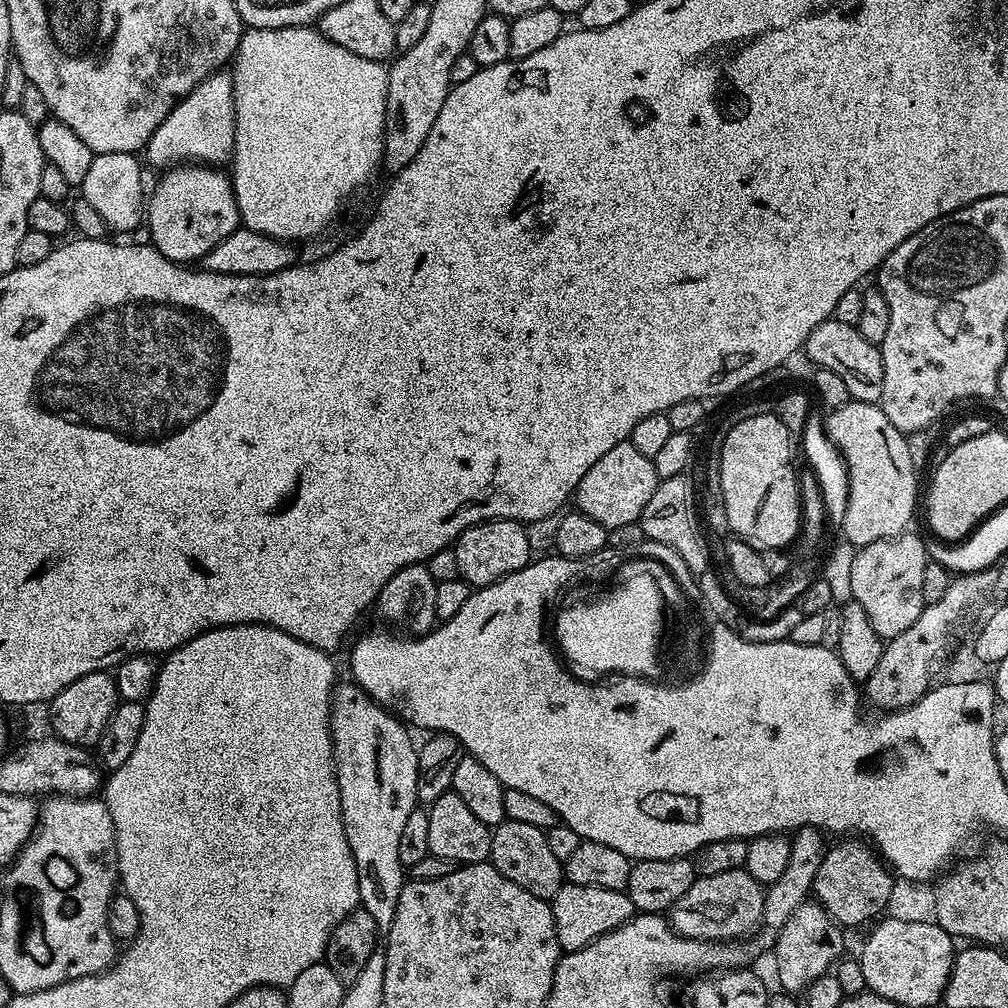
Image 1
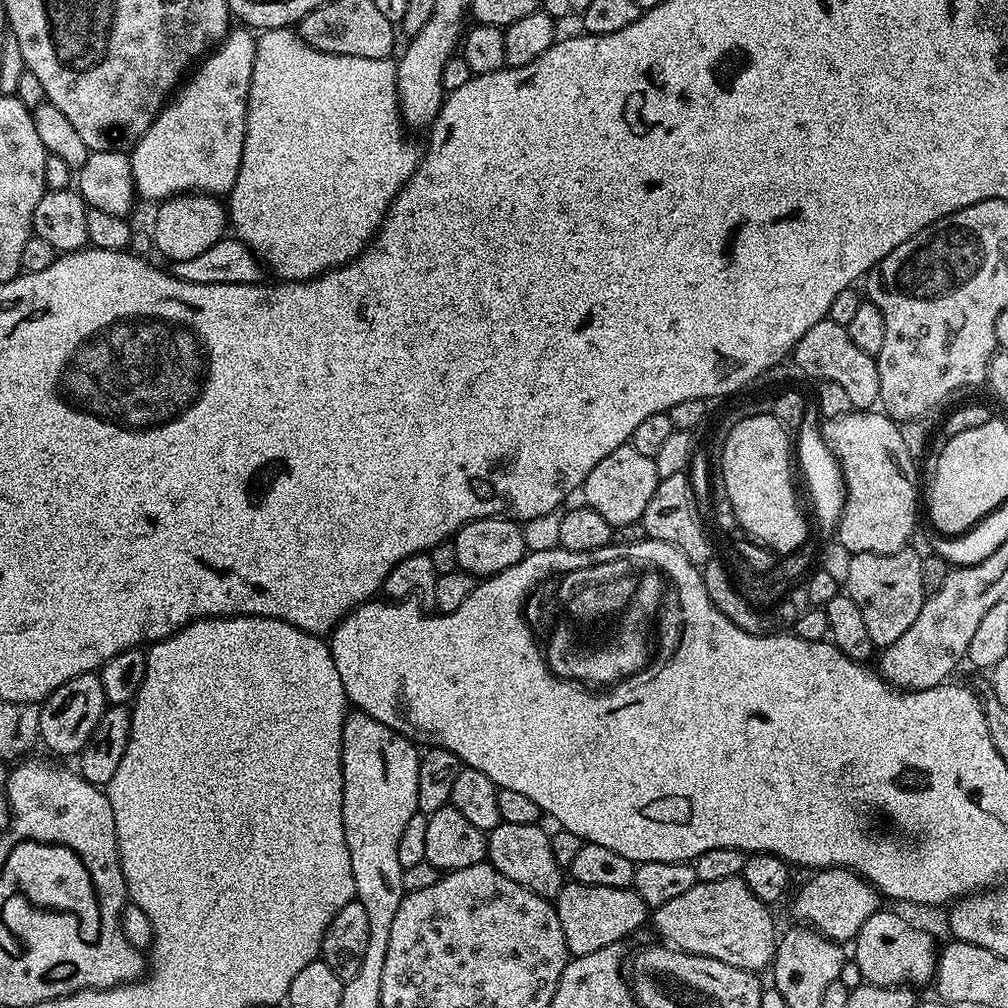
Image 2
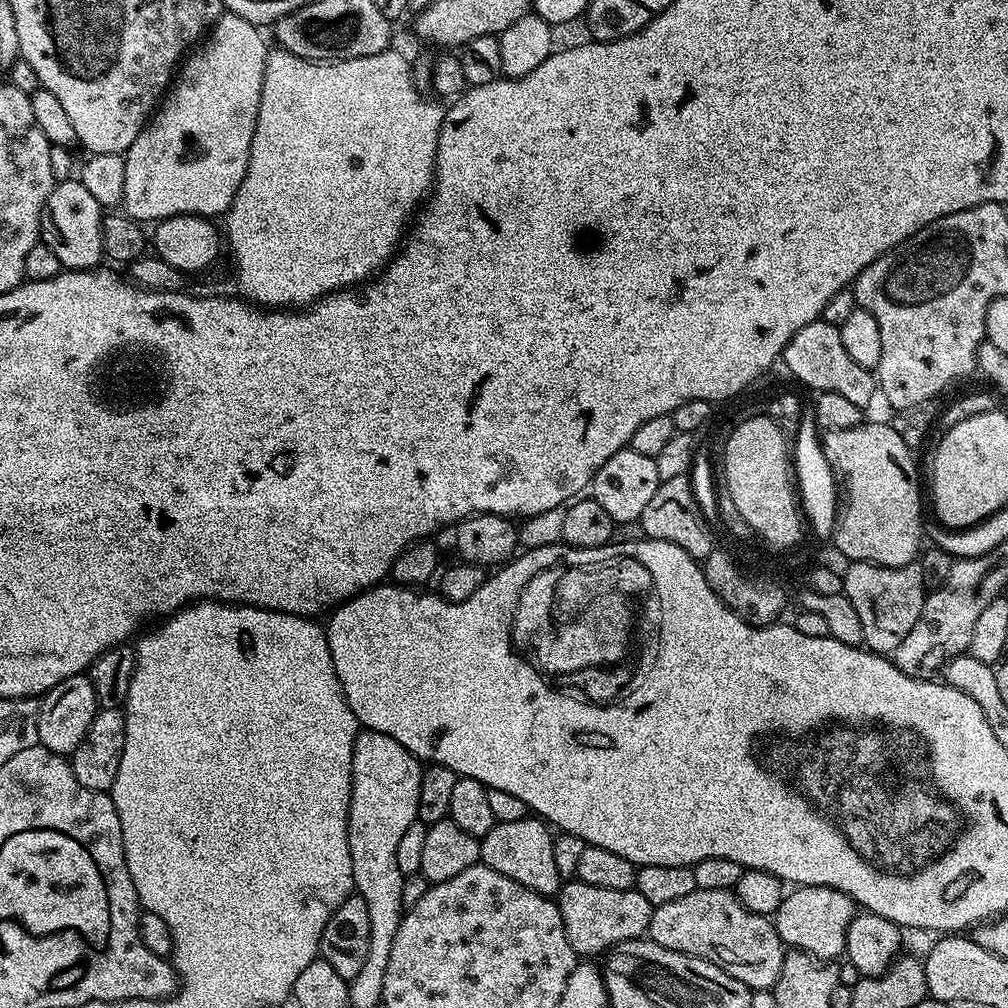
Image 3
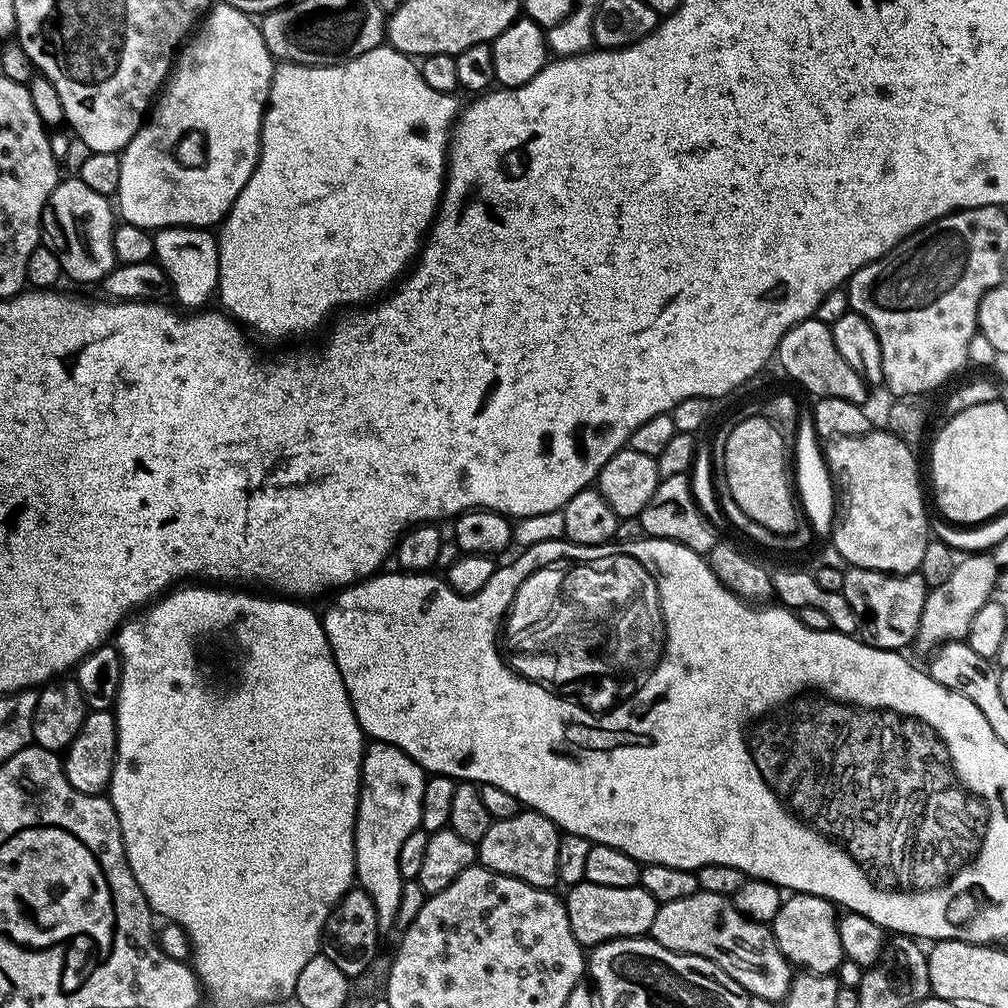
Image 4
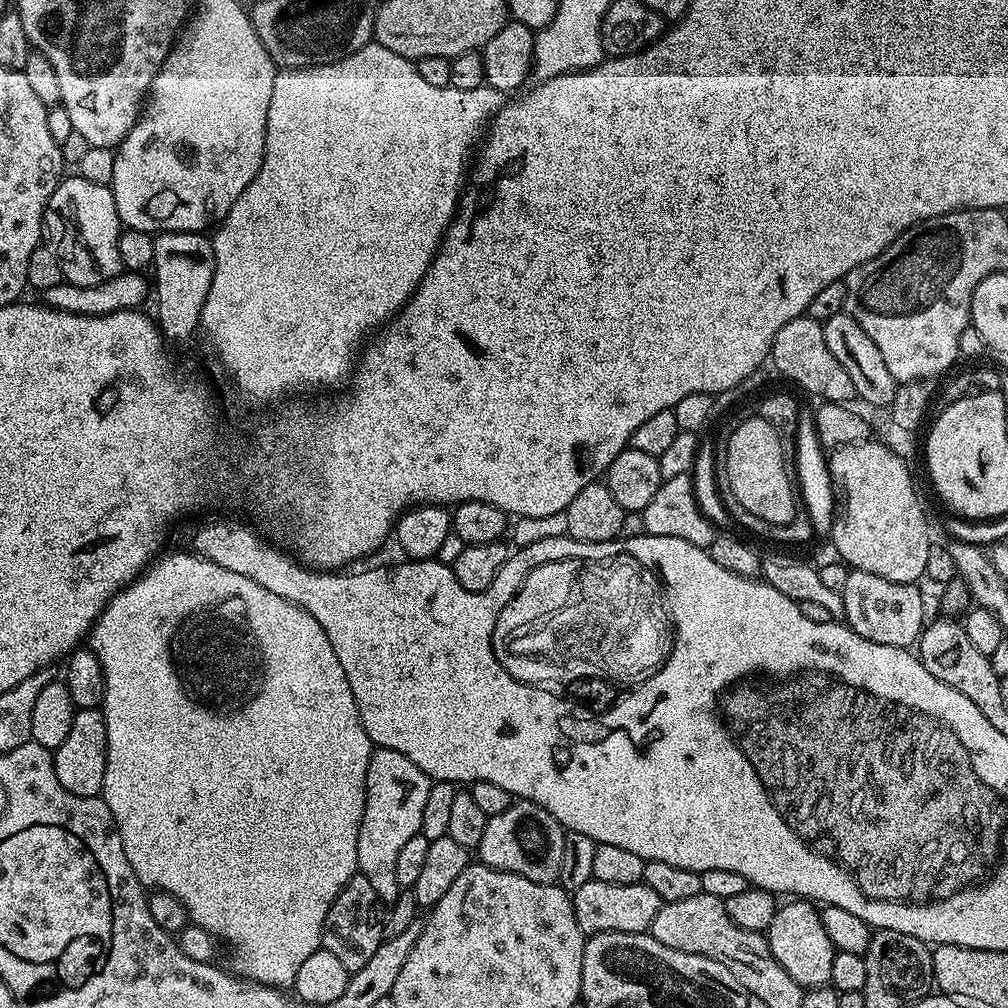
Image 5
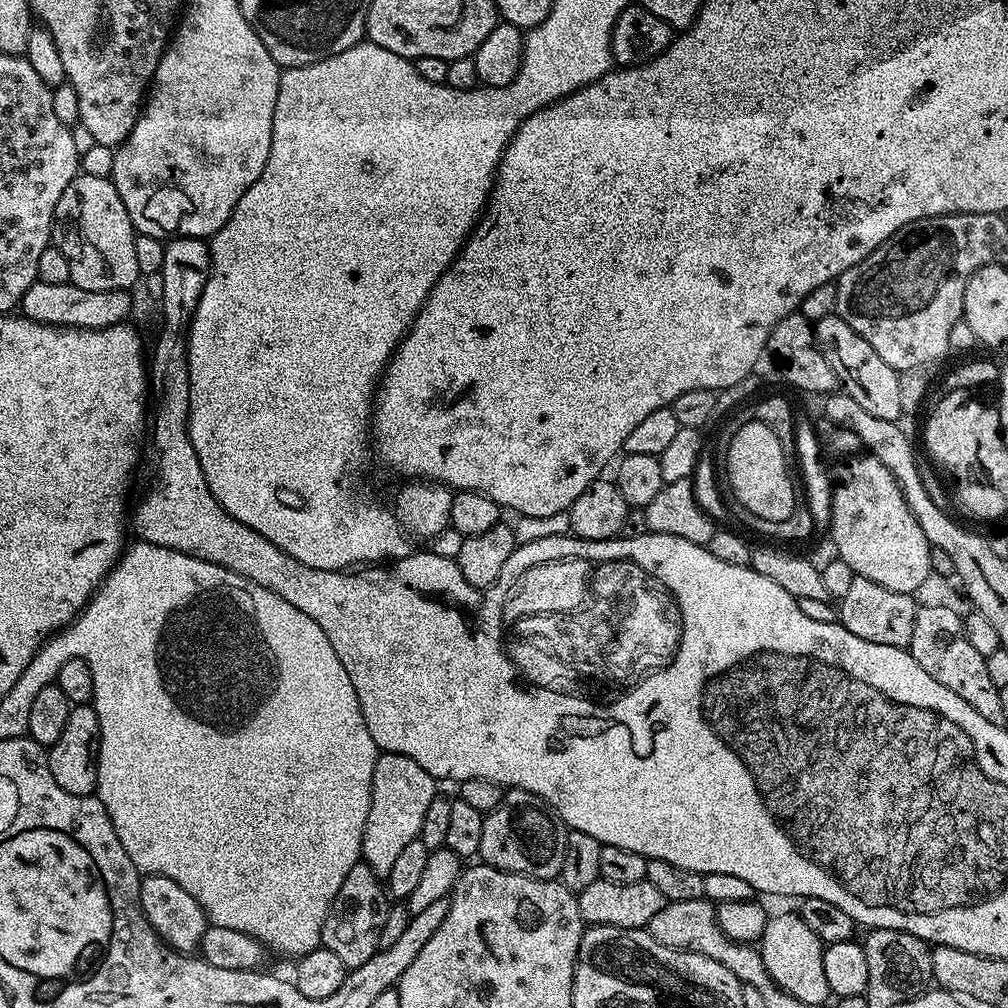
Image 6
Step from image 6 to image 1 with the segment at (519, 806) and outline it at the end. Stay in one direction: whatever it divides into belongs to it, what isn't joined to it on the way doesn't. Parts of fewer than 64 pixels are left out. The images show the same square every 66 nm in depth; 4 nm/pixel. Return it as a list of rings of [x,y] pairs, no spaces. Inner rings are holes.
[[[505,818],[501,824],[492,828],[490,862],[506,878],[510,878],[514,886],[522,886],[522,890],[530,890],[530,894],[549,902],[566,883],[564,865],[561,860],[554,858],[547,831],[538,826],[530,826],[526,822],[514,822]]]

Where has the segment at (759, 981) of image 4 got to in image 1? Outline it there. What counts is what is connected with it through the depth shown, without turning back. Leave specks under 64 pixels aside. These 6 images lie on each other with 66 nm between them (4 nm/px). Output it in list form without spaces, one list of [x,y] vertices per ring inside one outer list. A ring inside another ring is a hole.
[[[745,867],[725,870],[722,874],[697,876],[690,890],[686,890],[686,894],[682,894],[682,898],[678,898],[678,902],[670,909],[671,926],[678,935],[695,940],[739,941],[760,927],[764,918],[764,893],[765,889]]]

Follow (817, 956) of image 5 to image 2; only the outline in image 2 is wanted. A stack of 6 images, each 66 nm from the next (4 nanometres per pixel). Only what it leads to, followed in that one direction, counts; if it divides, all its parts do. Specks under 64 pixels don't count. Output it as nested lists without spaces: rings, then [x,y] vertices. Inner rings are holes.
[[[825,868],[817,871],[800,889],[792,900],[792,912],[801,925],[815,928],[828,940],[853,941],[862,922],[870,918],[882,903],[875,888],[862,876],[846,868]]]

